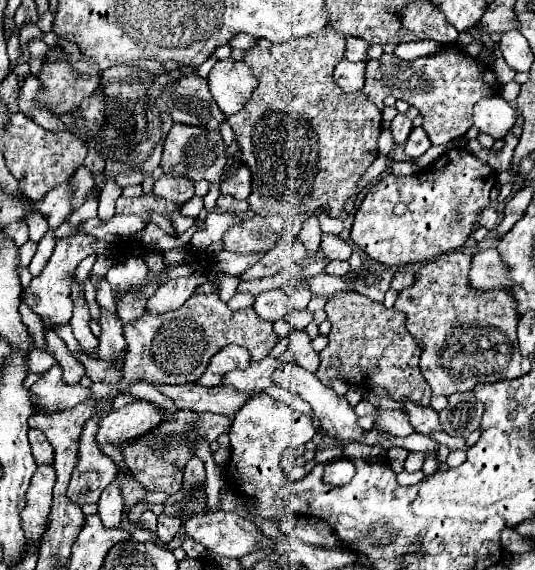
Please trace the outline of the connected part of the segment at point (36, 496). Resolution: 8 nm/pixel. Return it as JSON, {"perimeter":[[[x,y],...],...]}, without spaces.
{"perimeter":[[[51,465],[37,467],[37,473],[33,475],[33,481],[29,485],[27,505],[21,511],[21,525],[25,525],[25,533],[29,533],[27,545],[41,541],[41,535],[45,533],[47,515],[53,499],[53,481],[55,473]]]}

